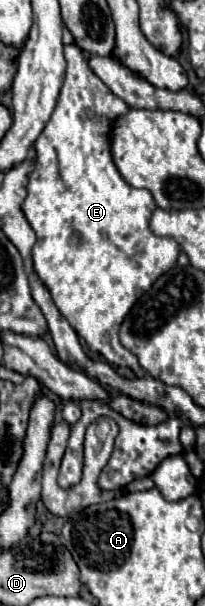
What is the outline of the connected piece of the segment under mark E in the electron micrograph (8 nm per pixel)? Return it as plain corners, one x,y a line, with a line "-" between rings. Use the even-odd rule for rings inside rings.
64,46
66,56
66,78
58,96
58,104
52,118
44,126
42,134
34,142
36,150
36,170
30,174
28,196
22,210
34,228
38,242
32,248
34,270
44,280
50,290
58,310
74,326
74,330
86,340
90,350
100,352
114,366
128,366
138,378
146,372
136,364
134,354
130,354
118,340
118,328
124,316
130,312
134,302
150,290
154,282
173,268
180,254
180,244
174,238
160,238
150,230
150,216
156,210
156,202
148,190
138,190
130,186
118,172
112,150
110,134
116,118
124,116
130,106
122,102
110,88
90,70
78,46
-
78,236
76,246
72,238

